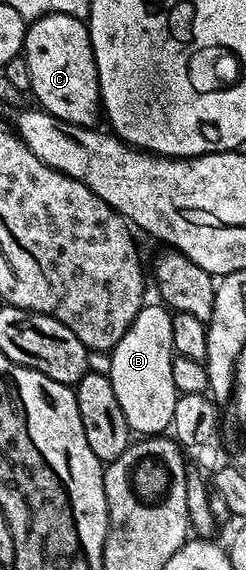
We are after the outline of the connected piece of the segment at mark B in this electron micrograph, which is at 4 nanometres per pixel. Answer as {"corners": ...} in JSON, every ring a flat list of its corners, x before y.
{"corners":[[147,303,138,311,132,326,108,356,108,375,116,402,120,402,120,410,124,410,131,433,142,438,157,436,169,429,180,395,176,382,172,382,172,362,176,355,172,342,172,312,169,307,158,304]]}

